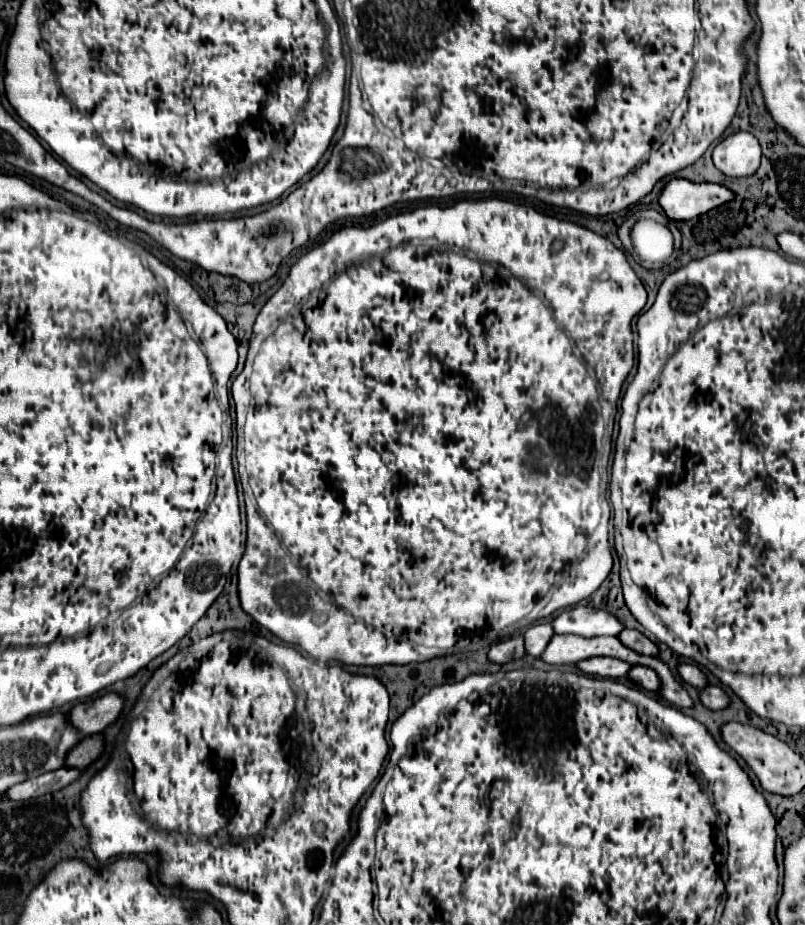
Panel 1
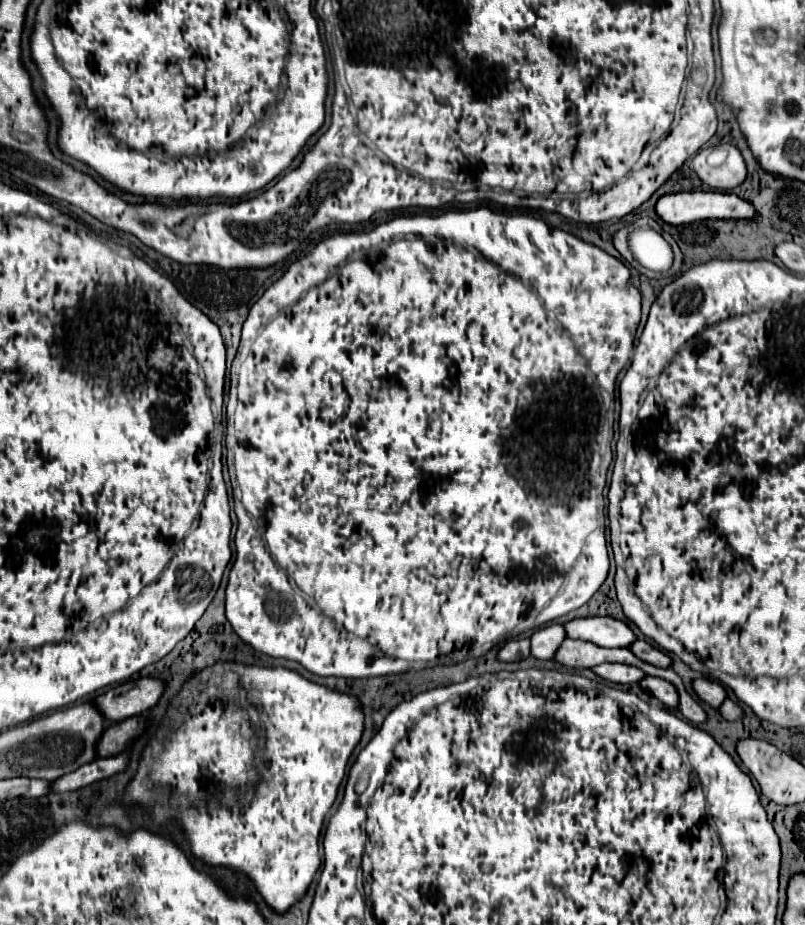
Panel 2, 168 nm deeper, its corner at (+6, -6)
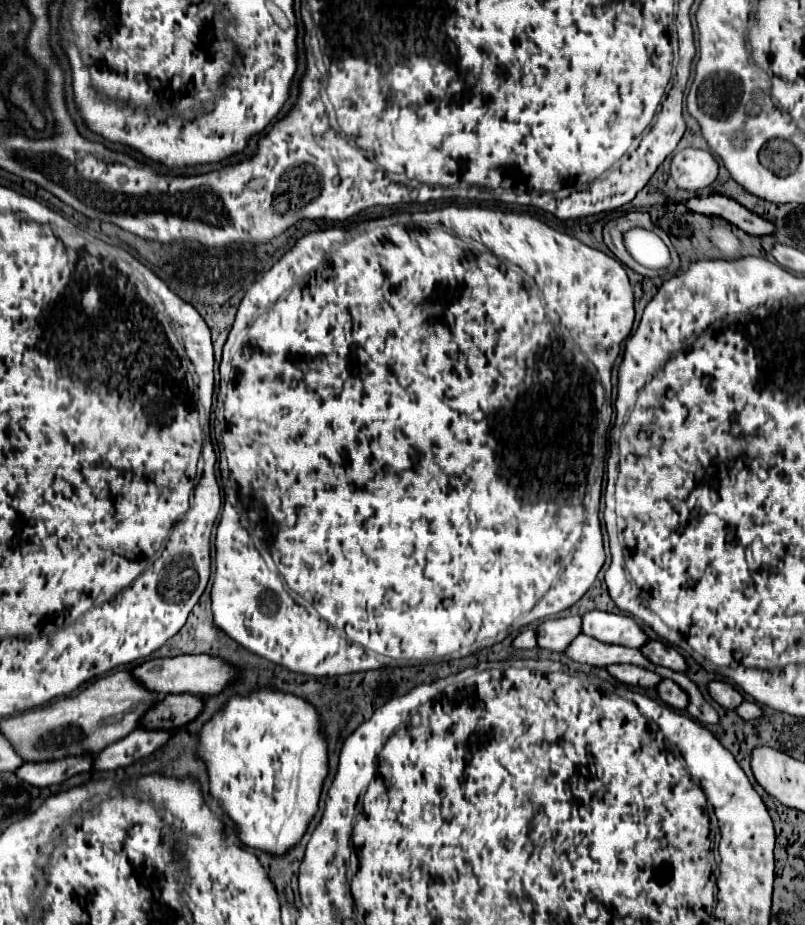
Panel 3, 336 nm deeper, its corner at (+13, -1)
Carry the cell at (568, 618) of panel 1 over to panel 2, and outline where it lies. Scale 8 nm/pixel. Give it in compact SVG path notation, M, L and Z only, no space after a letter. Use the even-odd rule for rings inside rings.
M593 616L593 618L577 618L565 624L567 636L575 640L587 640L591 644L607 646L607 648L629 648L631 642L637 640L633 630L615 618L609 616Z

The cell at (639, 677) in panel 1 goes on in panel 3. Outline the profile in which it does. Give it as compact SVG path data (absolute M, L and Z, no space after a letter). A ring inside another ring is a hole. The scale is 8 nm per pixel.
M662 679L656 685L656 691L658 691L660 699L664 703L668 703L670 707L674 707L674 709L684 709L688 705L688 695L670 679Z

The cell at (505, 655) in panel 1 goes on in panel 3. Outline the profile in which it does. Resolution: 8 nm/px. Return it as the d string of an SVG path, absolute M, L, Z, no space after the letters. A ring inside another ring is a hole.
M524 629L522 633L516 635L516 639L512 641L512 645L514 645L516 649L534 649L534 647L536 647L536 631Z

